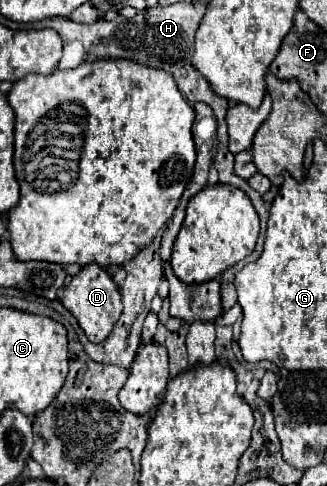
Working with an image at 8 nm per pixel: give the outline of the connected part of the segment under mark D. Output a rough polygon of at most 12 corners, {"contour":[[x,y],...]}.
{"contour":[[97,264],[71,278],[61,298],[91,342],[109,336],[121,294]]}

